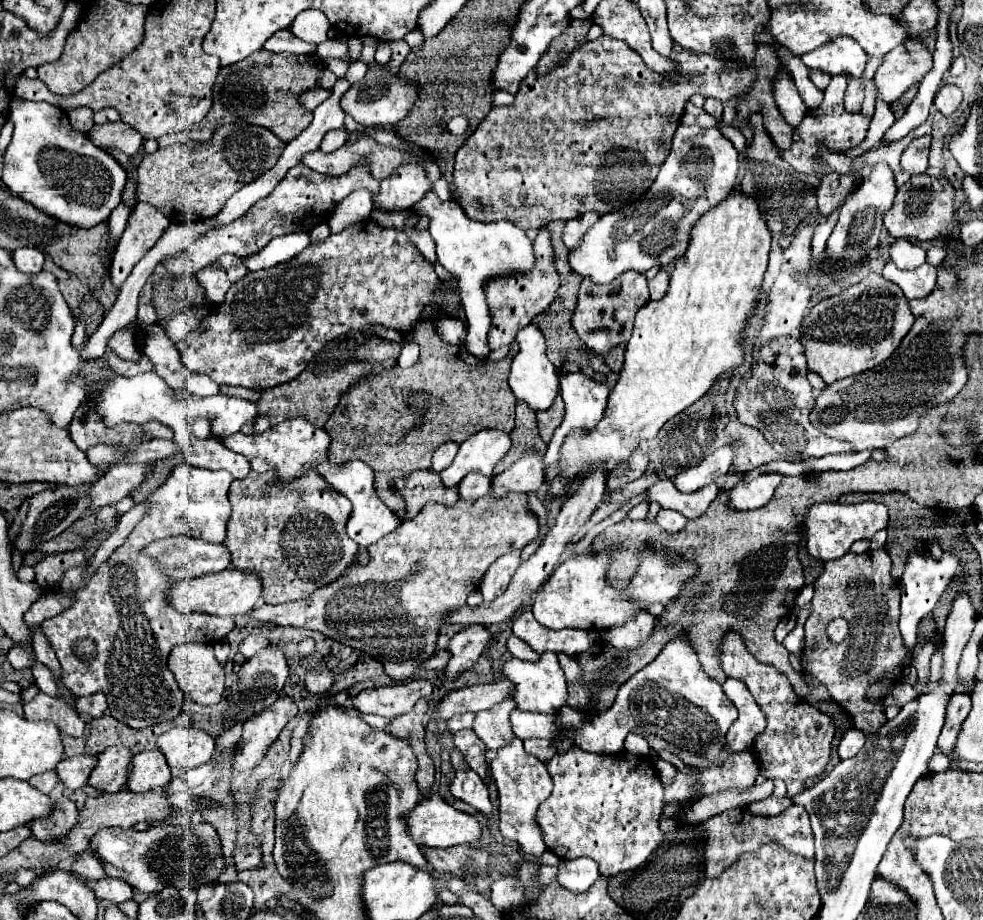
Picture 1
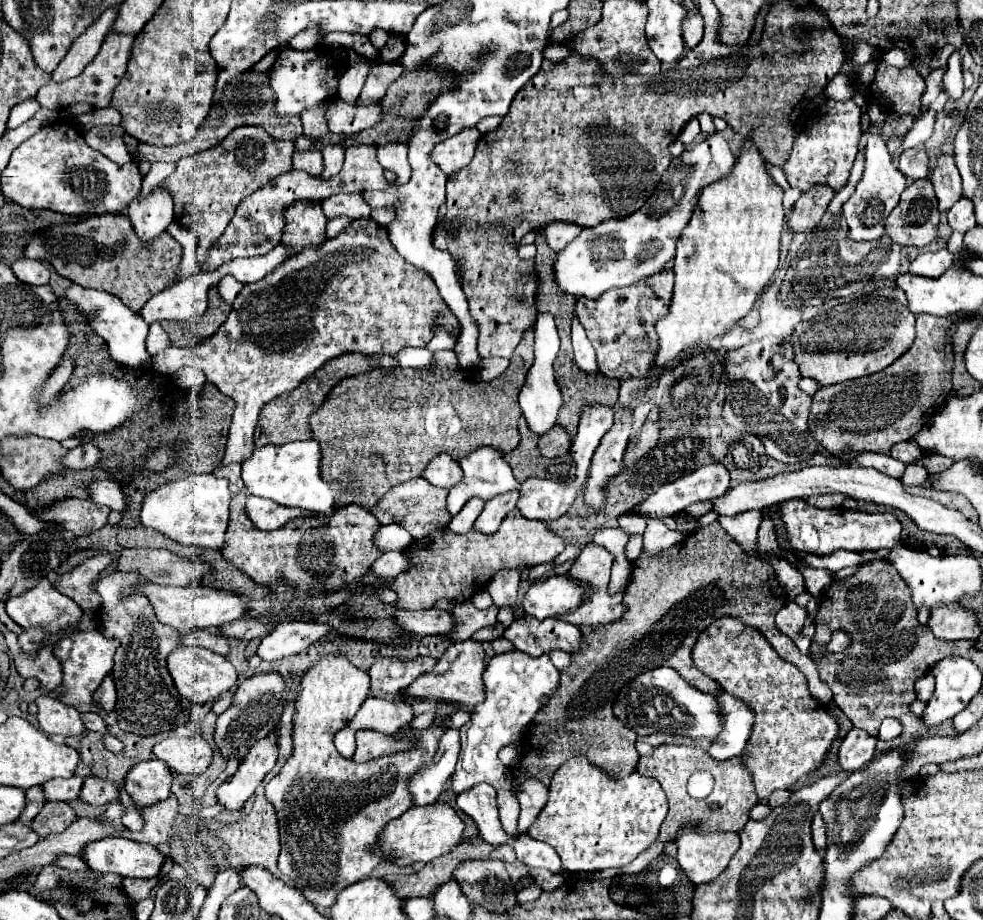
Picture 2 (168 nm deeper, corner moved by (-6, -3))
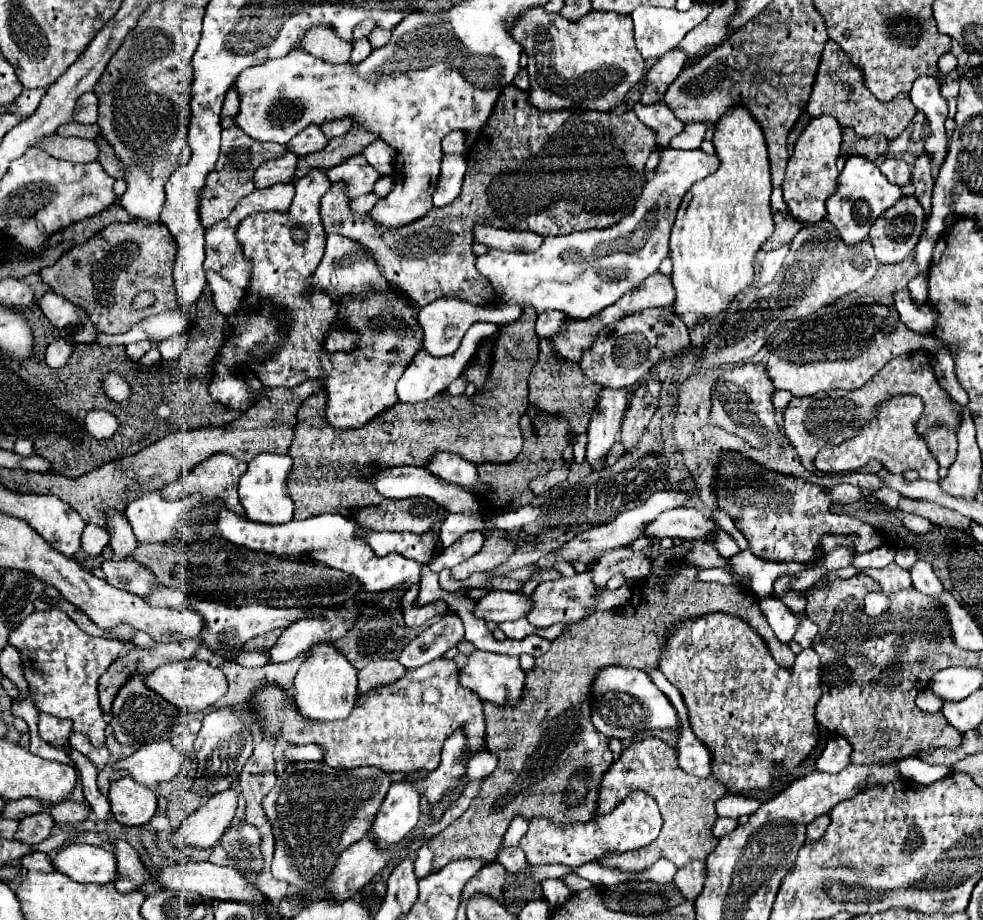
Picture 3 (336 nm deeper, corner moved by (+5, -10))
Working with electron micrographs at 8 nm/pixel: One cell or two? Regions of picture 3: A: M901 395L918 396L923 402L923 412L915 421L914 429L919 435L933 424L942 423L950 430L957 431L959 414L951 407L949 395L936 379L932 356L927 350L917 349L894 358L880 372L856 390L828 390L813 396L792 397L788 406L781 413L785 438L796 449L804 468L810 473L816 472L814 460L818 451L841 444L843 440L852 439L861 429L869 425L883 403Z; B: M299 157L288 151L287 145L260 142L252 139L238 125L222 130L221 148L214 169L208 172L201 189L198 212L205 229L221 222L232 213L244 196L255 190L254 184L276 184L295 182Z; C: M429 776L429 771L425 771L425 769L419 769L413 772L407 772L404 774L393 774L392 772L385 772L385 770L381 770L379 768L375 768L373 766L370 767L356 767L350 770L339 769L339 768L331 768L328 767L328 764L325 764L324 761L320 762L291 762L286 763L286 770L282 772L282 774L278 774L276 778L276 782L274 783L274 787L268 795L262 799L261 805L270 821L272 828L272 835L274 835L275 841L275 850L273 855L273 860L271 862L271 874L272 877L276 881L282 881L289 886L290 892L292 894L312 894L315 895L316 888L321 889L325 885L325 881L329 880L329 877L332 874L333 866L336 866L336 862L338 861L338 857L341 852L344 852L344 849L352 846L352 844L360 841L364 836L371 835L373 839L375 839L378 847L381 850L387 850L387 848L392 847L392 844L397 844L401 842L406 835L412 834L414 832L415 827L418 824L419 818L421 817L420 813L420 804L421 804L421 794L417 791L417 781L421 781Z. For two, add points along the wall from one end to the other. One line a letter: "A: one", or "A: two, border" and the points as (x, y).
A: one
B: two, border (288, 152), (262, 163), (252, 176), (254, 183)
C: two, border (394, 775), (372, 819), (372, 825), (368, 831), (369, 834)

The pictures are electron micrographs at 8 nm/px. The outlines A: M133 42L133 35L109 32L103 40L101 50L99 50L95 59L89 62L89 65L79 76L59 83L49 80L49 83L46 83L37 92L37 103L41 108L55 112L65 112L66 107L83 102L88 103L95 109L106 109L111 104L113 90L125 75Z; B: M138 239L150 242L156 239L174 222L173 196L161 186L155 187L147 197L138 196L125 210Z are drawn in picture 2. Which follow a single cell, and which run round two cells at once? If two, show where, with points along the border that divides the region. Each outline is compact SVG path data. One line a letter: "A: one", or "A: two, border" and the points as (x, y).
A: one
B: one

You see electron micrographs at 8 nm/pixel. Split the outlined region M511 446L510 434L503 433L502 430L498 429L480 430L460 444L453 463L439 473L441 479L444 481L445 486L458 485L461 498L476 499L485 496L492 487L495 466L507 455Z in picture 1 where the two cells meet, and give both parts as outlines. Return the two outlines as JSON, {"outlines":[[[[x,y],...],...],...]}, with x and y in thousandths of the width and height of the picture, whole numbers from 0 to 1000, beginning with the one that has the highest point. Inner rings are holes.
{"outlines":[[[[492,466],[477,474],[453,511],[448,513],[453,528],[468,527],[469,521],[477,513],[488,513],[493,517],[503,518],[502,511],[506,503],[520,488],[519,472],[507,466]]],[[[477,513],[469,521],[467,537],[469,541],[484,542],[496,537],[501,529],[501,518],[488,515],[488,513]]]]}

